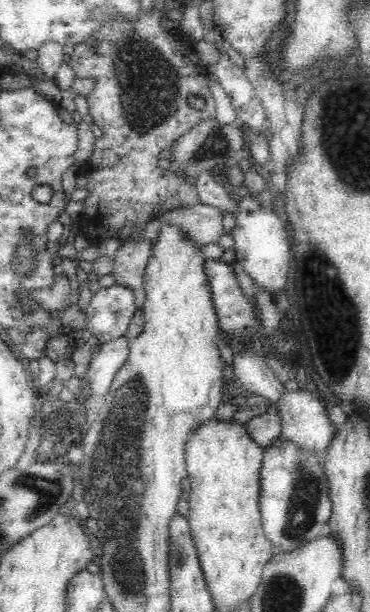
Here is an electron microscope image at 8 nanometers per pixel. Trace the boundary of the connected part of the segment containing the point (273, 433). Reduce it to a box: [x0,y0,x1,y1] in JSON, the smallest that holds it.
[244,404,281,449]

